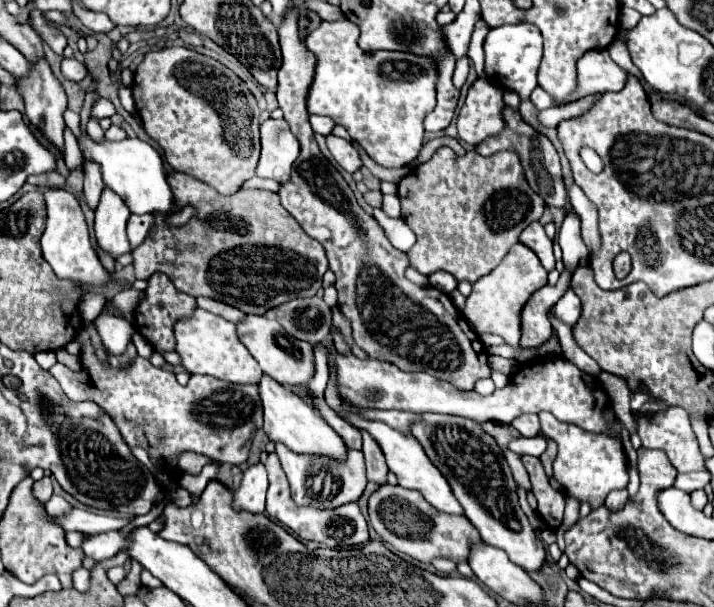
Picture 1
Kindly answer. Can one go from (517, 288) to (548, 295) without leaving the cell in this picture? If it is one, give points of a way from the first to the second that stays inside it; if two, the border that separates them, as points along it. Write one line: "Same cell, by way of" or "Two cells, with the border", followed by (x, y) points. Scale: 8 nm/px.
Two cells, with the border (533, 349), (522, 347), (520, 345), (520, 313), (523, 309), (523, 306), (525, 305), (525, 302), (539, 288), (542, 288), (543, 286), (547, 285)

